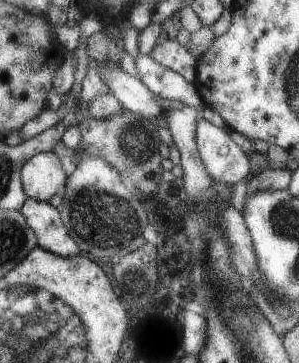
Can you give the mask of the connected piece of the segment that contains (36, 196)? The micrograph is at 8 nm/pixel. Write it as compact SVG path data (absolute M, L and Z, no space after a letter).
M39 152L20 169L20 180L27 198L47 202L65 185L66 175L54 152Z

